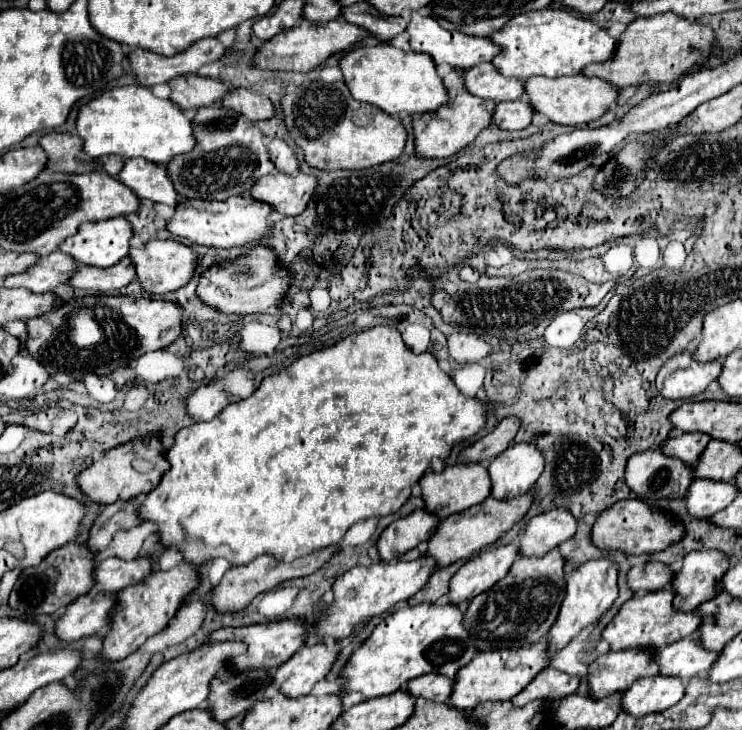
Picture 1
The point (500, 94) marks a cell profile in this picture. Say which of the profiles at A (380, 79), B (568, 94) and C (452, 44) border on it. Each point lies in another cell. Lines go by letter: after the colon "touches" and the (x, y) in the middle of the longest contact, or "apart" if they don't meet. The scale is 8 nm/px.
A: apart
B: touches (523, 89)
C: touches (475, 64)

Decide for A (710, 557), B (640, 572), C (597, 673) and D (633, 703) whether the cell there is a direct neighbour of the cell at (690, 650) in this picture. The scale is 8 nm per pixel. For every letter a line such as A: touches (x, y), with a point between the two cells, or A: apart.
A: apart
B: apart
C: touches (657, 662)
D: touches (673, 676)

